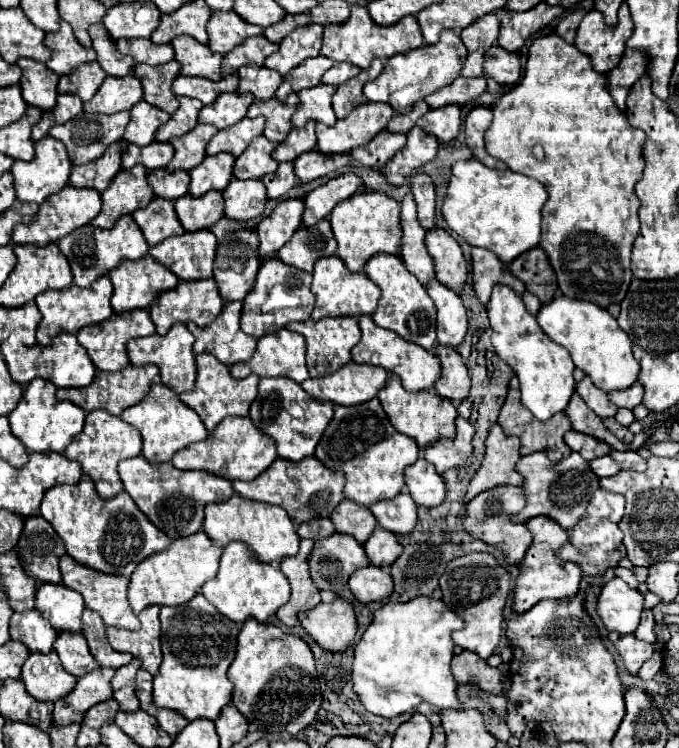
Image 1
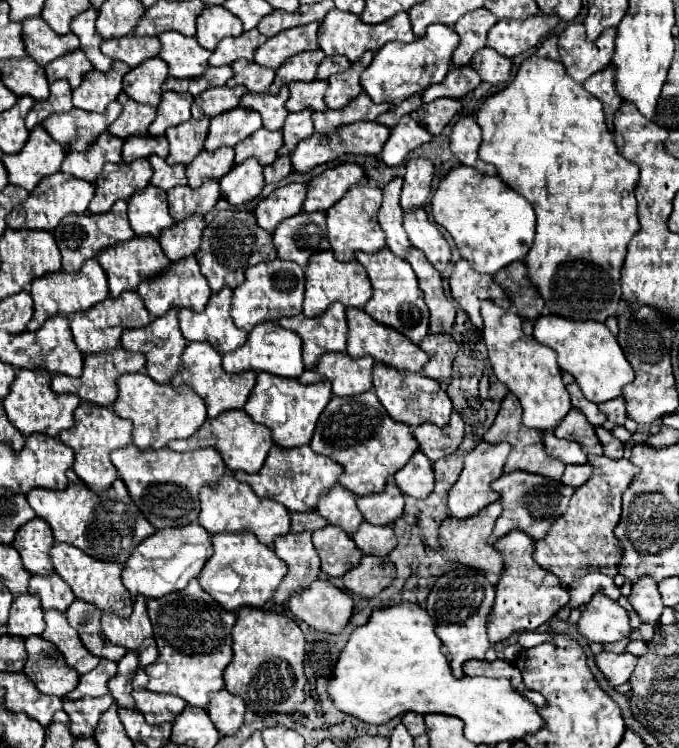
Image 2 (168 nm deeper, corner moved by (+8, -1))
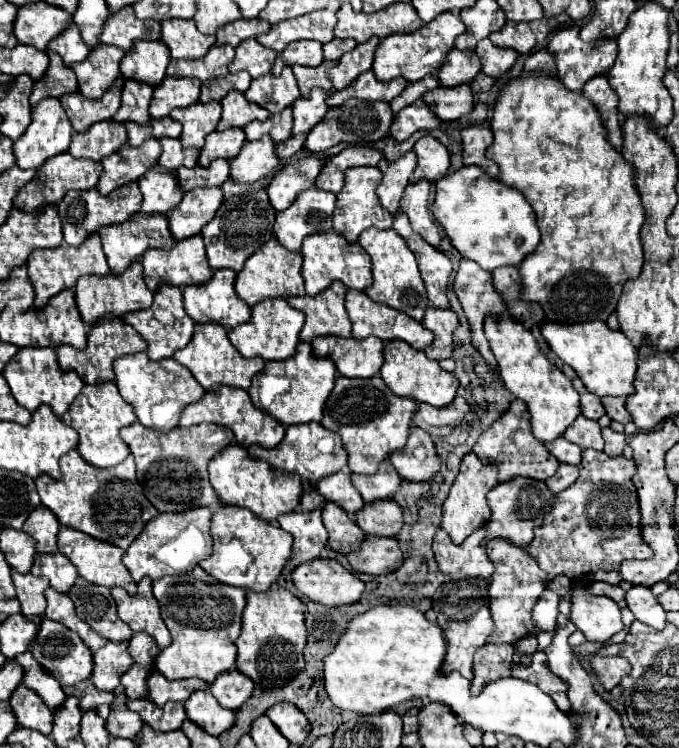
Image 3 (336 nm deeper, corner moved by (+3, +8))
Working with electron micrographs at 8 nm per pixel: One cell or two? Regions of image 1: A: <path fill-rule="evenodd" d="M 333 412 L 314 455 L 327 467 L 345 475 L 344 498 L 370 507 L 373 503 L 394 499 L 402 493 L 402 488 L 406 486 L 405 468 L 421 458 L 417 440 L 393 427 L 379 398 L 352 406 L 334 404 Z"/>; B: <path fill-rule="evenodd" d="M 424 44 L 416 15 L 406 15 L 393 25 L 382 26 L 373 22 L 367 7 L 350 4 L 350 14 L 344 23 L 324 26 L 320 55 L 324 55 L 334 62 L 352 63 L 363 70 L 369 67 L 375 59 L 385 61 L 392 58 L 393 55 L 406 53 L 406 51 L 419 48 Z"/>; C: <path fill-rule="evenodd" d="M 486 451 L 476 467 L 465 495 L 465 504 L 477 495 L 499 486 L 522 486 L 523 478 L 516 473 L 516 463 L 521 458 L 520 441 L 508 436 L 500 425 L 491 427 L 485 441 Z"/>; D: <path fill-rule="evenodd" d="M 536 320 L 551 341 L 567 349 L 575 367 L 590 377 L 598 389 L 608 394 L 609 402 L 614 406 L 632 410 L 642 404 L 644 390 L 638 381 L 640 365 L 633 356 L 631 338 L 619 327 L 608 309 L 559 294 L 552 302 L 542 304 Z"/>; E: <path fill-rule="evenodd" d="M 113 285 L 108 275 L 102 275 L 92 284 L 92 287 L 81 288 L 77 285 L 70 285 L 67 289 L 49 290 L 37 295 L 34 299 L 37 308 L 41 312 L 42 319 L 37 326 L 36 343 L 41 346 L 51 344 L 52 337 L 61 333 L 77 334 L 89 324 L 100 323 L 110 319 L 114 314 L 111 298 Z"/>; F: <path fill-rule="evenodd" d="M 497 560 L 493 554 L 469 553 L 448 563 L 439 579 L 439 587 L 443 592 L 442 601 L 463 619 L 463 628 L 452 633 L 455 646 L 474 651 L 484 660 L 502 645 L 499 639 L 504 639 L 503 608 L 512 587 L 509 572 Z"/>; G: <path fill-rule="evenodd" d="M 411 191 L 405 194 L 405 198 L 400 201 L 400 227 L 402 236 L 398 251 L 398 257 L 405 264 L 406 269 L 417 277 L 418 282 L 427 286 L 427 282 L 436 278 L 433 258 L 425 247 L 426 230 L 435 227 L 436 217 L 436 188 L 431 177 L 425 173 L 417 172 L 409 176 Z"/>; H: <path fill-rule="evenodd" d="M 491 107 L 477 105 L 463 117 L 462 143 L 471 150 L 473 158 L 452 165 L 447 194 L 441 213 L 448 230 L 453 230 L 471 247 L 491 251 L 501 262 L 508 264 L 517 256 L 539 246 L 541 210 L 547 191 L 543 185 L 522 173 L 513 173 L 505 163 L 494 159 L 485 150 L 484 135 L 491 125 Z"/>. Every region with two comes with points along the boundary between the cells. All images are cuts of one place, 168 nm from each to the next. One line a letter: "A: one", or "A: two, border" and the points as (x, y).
A: one
B: one
C: one
D: two, border (637, 381), (626, 388), (618, 391), (612, 390), (607, 393)
E: one
F: one
G: two, border (412, 190), (416, 218), (425, 230)
H: two, border (473, 158), (478, 159), (491, 168), (507, 170)

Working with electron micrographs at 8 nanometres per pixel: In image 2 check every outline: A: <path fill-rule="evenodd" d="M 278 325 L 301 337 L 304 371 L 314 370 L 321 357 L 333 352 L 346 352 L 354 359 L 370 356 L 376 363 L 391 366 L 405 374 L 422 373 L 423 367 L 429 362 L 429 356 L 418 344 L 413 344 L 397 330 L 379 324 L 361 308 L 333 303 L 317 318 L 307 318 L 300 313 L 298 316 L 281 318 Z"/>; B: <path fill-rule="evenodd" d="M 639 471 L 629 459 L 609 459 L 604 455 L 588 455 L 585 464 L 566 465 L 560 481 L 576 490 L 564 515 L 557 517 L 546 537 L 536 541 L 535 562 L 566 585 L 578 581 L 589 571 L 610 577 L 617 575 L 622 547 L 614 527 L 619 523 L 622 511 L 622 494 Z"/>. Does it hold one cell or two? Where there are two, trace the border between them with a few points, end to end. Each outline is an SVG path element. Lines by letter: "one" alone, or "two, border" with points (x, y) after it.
A: two, border (346, 307), (347, 329), (346, 351)
B: two, border (589, 461), (593, 468), (591, 474), (576, 489)

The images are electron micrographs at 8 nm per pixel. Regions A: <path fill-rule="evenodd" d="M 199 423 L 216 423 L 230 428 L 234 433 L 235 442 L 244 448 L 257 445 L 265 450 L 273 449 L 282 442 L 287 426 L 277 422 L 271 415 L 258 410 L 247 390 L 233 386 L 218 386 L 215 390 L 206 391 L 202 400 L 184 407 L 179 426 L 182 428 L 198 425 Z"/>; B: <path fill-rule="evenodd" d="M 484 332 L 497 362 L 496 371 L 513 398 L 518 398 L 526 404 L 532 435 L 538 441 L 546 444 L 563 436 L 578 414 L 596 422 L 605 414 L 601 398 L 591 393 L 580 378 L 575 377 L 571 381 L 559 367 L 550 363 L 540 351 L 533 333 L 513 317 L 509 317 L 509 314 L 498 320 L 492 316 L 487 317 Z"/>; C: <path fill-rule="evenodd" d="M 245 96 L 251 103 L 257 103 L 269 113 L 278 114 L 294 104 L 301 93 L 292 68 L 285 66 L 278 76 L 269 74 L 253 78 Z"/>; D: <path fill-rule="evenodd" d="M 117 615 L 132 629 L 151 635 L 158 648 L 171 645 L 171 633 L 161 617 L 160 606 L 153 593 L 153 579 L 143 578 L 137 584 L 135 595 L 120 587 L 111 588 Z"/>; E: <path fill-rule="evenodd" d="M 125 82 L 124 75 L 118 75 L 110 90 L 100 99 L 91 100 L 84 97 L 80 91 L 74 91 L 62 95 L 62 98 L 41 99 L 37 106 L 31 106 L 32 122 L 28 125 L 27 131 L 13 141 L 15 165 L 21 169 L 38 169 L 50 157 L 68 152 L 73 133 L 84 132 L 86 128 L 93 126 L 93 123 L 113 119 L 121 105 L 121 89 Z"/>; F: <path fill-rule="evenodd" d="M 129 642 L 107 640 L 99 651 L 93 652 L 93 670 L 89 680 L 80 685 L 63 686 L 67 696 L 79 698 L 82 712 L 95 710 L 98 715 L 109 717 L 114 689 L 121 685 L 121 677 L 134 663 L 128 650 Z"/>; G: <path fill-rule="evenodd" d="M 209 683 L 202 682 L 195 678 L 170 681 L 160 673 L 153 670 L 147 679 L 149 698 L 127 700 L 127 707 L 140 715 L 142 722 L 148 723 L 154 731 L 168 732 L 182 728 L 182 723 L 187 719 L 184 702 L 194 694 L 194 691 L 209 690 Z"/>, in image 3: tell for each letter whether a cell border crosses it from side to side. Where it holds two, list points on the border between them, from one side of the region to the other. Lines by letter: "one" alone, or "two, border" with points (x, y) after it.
A: one
B: two, border (572, 381), (571, 384), (578, 393), (581, 413)
C: one
D: one
E: two, border (59, 98), (61, 107), (74, 132)
F: two, border (88, 680), (99, 689), (112, 692)
G: two, border (148, 698), (160, 707), (168, 701), (183, 702)

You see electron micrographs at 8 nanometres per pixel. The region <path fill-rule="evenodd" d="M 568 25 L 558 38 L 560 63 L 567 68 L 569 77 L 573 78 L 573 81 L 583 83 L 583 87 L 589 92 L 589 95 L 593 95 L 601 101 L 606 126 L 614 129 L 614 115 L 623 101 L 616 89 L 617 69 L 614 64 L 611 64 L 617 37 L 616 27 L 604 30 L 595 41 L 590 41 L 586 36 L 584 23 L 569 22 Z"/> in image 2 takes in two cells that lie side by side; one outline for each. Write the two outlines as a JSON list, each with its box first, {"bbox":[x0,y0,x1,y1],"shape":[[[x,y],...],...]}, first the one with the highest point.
[{"bbox":[558,22,617,83],"shape":[[[569,22],[568,25],[569,26],[561,32],[558,38],[560,63],[567,68],[569,77],[573,78],[573,81],[583,83],[592,76],[592,74],[600,72],[600,70],[607,68],[607,66],[611,64],[617,30],[616,27],[604,30],[595,41],[590,41],[586,36],[584,23]]]},{"bbox":[583,64,623,129],"shape":[[[609,64],[607,68],[592,74],[583,82],[583,87],[589,92],[589,95],[593,95],[601,101],[606,126],[610,129],[614,129],[614,115],[623,101],[616,89],[616,72],[615,65]]]}]

